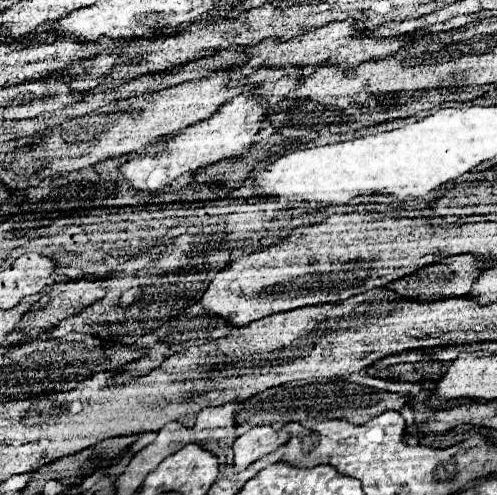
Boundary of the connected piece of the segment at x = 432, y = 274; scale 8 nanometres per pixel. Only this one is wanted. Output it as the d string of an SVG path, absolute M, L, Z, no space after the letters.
M451 255L451 257L443 257L441 261L427 265L425 269L419 269L417 273L411 273L403 279L397 279L393 283L389 283L387 287L397 291L399 297L409 297L409 299L419 299L419 301L431 301L441 299L441 297L461 297L467 295L469 289L473 287L473 283L477 281L477 277L481 275L481 257L473 257L473 255Z

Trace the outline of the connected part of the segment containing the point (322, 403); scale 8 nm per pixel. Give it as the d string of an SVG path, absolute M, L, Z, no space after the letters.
M313 377L301 379L293 383L285 383L281 387L271 387L259 395L255 395L247 409L237 415L237 425L285 425L289 421L305 423L305 421L321 421L321 419L345 419L353 425L361 425L385 409L401 409L407 403L407 397L397 393L379 391L367 385L357 385L351 381L329 379L329 377Z

